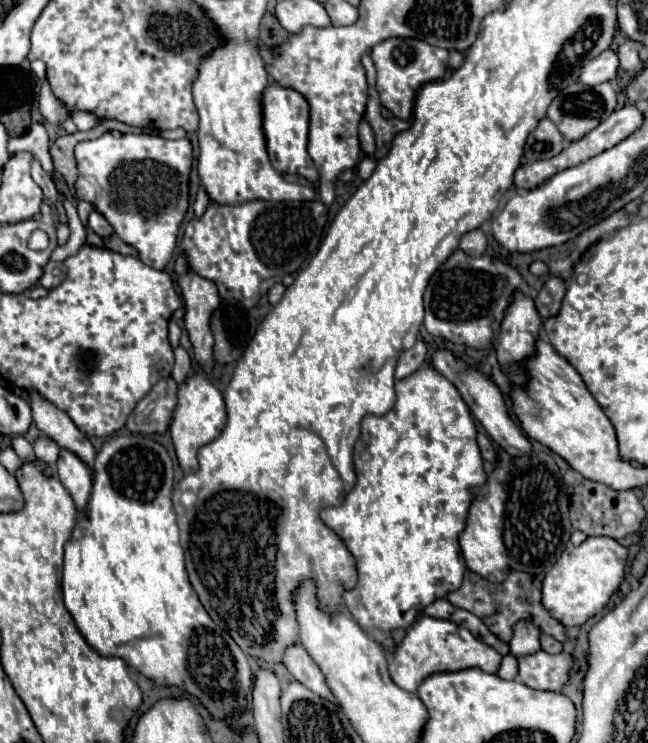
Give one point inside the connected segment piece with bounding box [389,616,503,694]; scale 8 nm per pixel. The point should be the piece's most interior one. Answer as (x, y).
(431, 645)

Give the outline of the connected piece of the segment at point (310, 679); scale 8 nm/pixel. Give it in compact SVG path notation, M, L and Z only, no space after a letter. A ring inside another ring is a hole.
M303 646L287 648L285 656L283 656L283 664L291 672L291 676L295 680L299 680L303 686L307 686L311 692L323 696L325 700L335 702L333 692L329 690L321 668L313 662L313 658L307 654L307 650Z

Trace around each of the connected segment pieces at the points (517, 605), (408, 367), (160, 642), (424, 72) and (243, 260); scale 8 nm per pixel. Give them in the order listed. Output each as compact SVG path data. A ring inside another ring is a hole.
M467 570L465 572L465 578L463 578L463 584L459 590L451 592L447 596L447 600L457 606L457 608L463 608L463 610L469 610L473 612L475 616L479 618L485 618L485 624L487 628L503 642L509 642L511 636L513 636L513 624L517 620L533 620L543 632L551 634L553 638L557 638L559 642L565 642L565 626L551 618L551 614L543 608L541 604L541 582L537 580L537 590L533 586L533 576L525 574L525 572L511 572L511 576L503 582L503 588L499 588L499 584L491 584L487 582L485 578L477 576L475 572ZM555 622L557 622L557 628L555 628Z
M417 340L417 344L409 350L405 350L399 360L397 360L397 368L395 368L395 378L401 380L409 374L413 374L417 368L421 368L425 364L425 356L427 356L427 346L423 340Z
M111 436L103 448L97 454L95 460L95 480L93 480L93 490L91 490L91 498L89 498L89 518L77 518L77 526L73 528L71 540L65 544L65 564L63 564L63 596L65 596L65 608L69 610L69 614L73 616L79 632L83 634L83 638L87 640L87 644L91 648L95 648L95 652L99 652L101 656L107 658L123 658L127 662L127 666L131 666L135 672L147 676L153 680L155 686L161 688L183 688L187 694L195 696L199 700L199 704L211 714L213 720L225 720L231 714L235 714L237 710L245 710L247 708L247 696L249 690L253 688L253 674L249 668L249 658L241 652L241 648L235 644L235 640L223 632L205 612L203 604L199 602L199 598L195 596L195 590L191 588L191 582L187 580L187 570L185 570L185 556L183 556L183 548L179 544L179 528L177 528L177 520L175 520L175 510L171 504L171 488L173 488L173 464L171 458L167 454L167 450L147 438L147 436Z
M389 38L373 46L371 58L377 68L377 92L381 104L387 110L391 110L397 118L409 120L413 116L415 94L421 88L421 84L441 80L445 76L449 52L445 48L437 48L415 38Z
M253 200L241 206L209 204L199 220L191 220L185 226L179 250L187 256L189 270L215 282L219 298L233 298L251 308L271 284L279 282L285 274L295 274L315 256L325 234L327 212L329 208L321 200Z

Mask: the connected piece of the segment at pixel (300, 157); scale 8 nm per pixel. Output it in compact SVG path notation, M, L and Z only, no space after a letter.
M279 84L267 86L263 94L263 130L273 168L279 174L299 174L311 182L317 182L319 180L317 168L311 156L307 154L307 124L309 124L309 106L299 92L283 88Z

